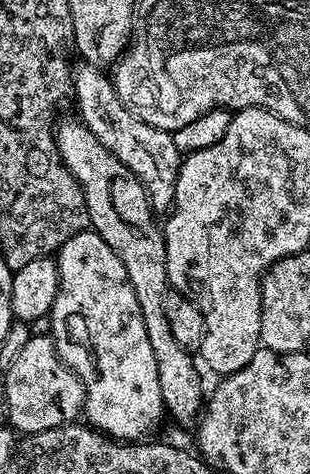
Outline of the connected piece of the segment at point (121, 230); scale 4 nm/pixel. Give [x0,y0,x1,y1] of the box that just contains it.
[55,117,205,427]

